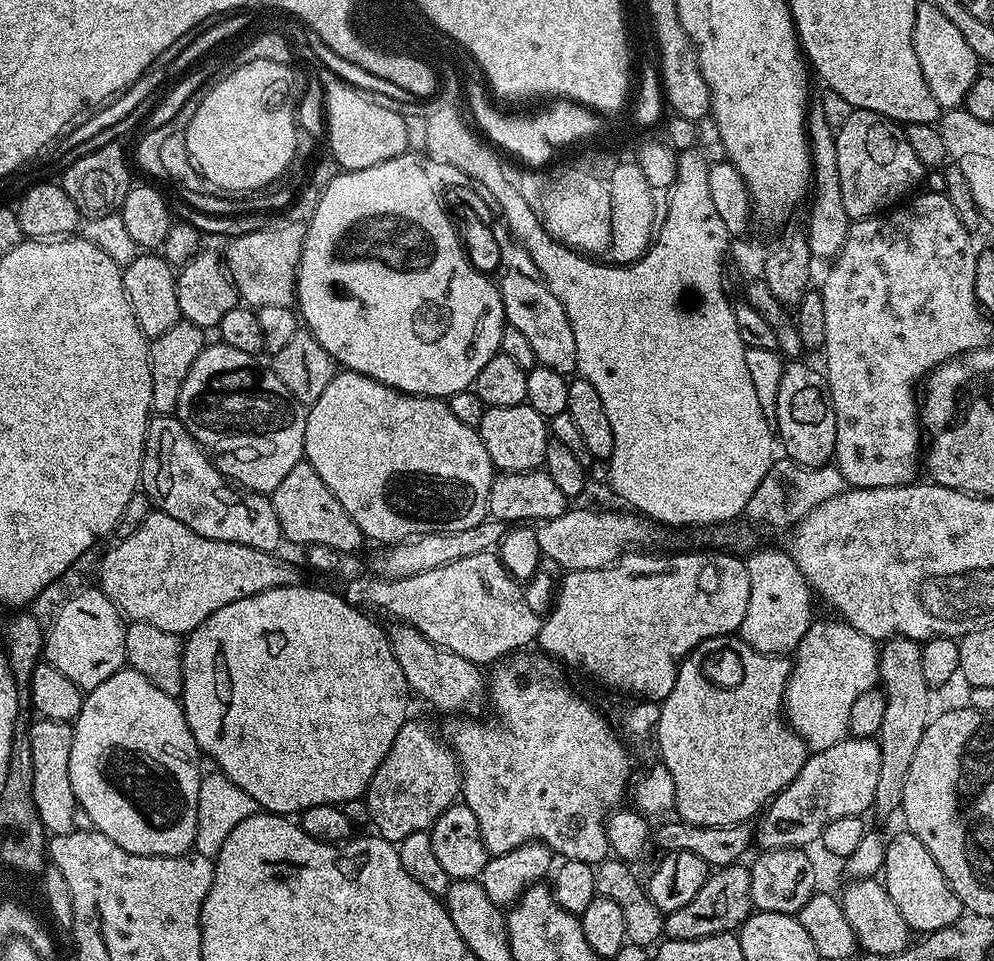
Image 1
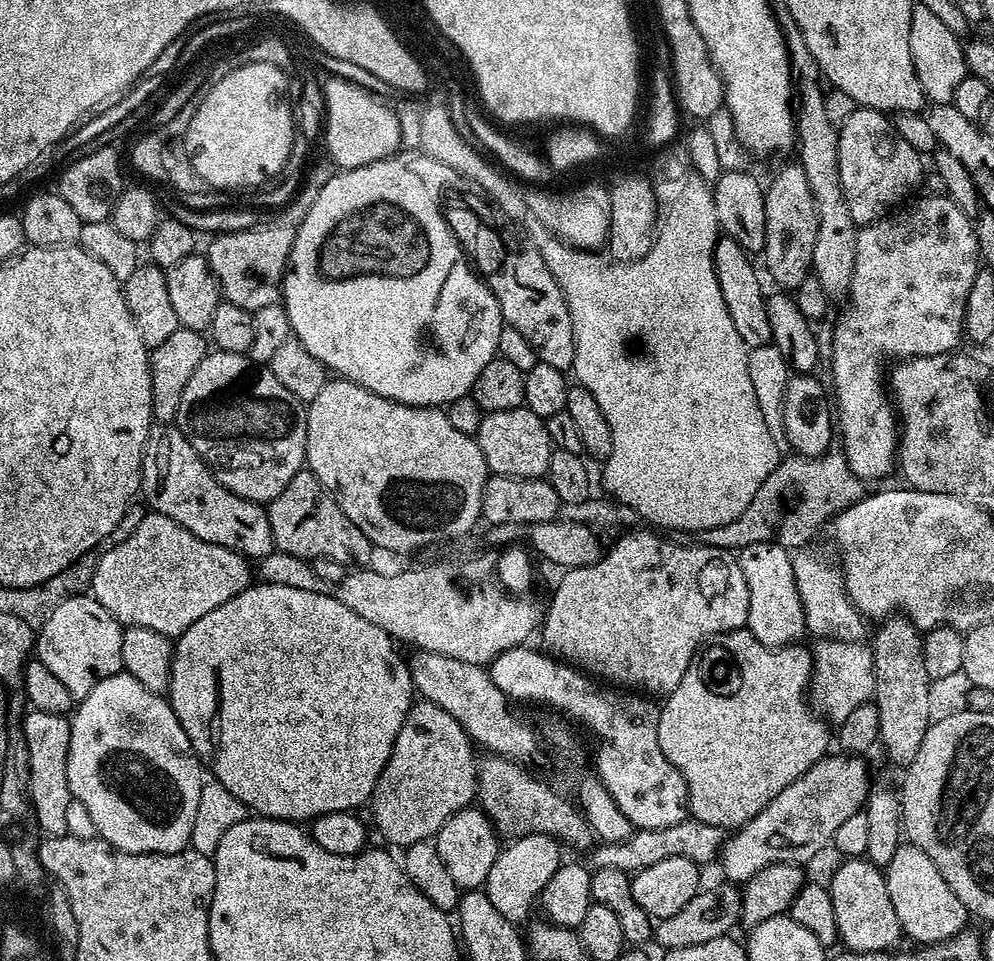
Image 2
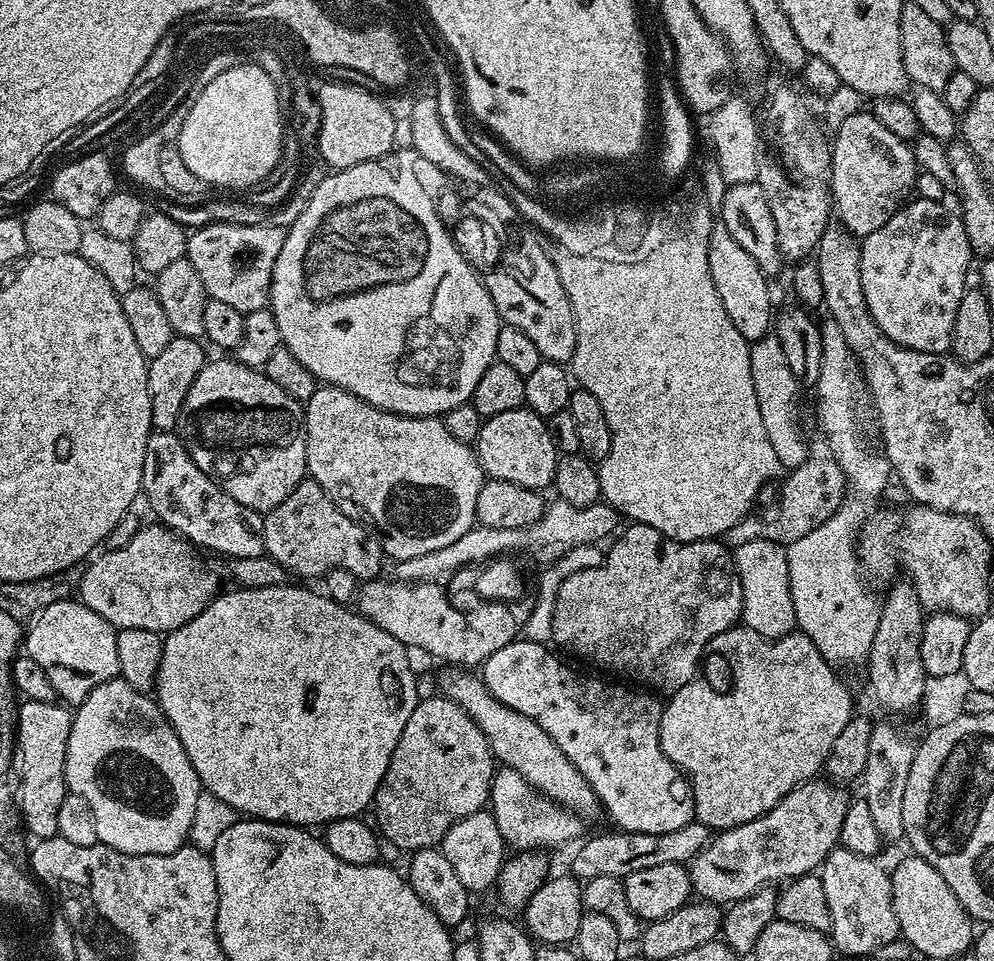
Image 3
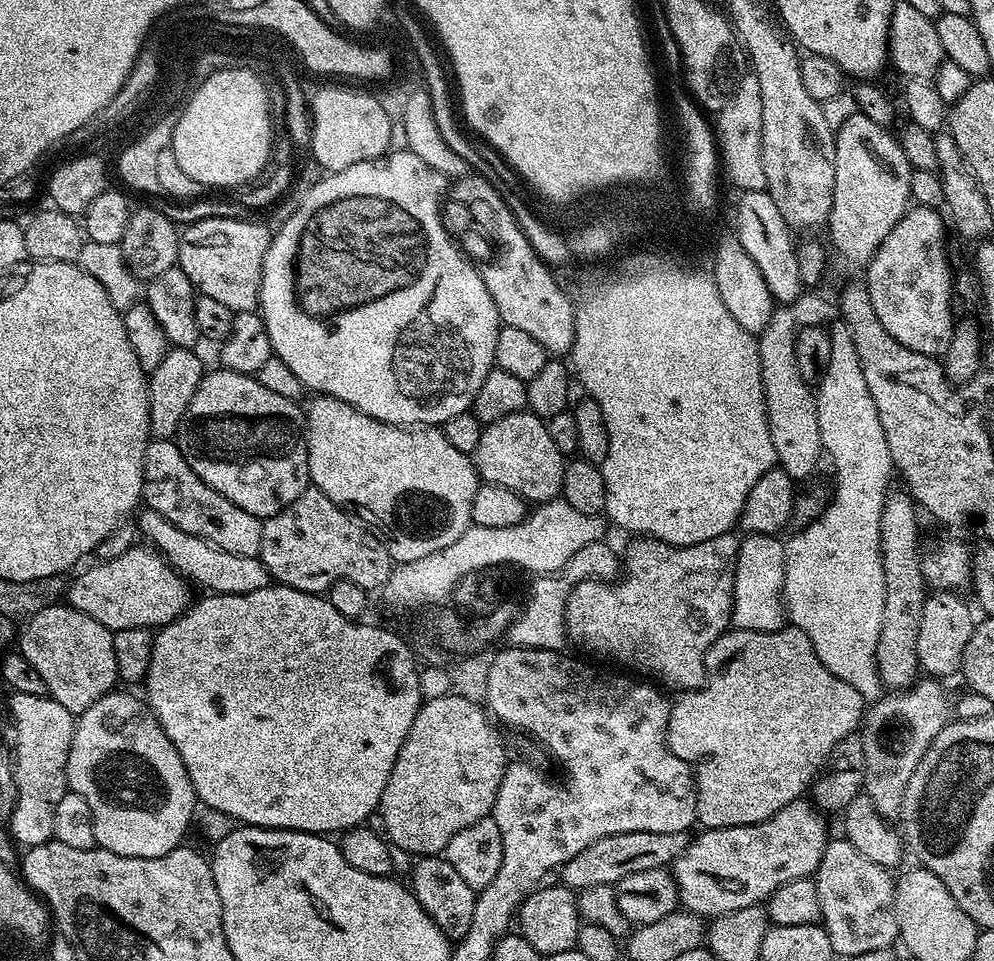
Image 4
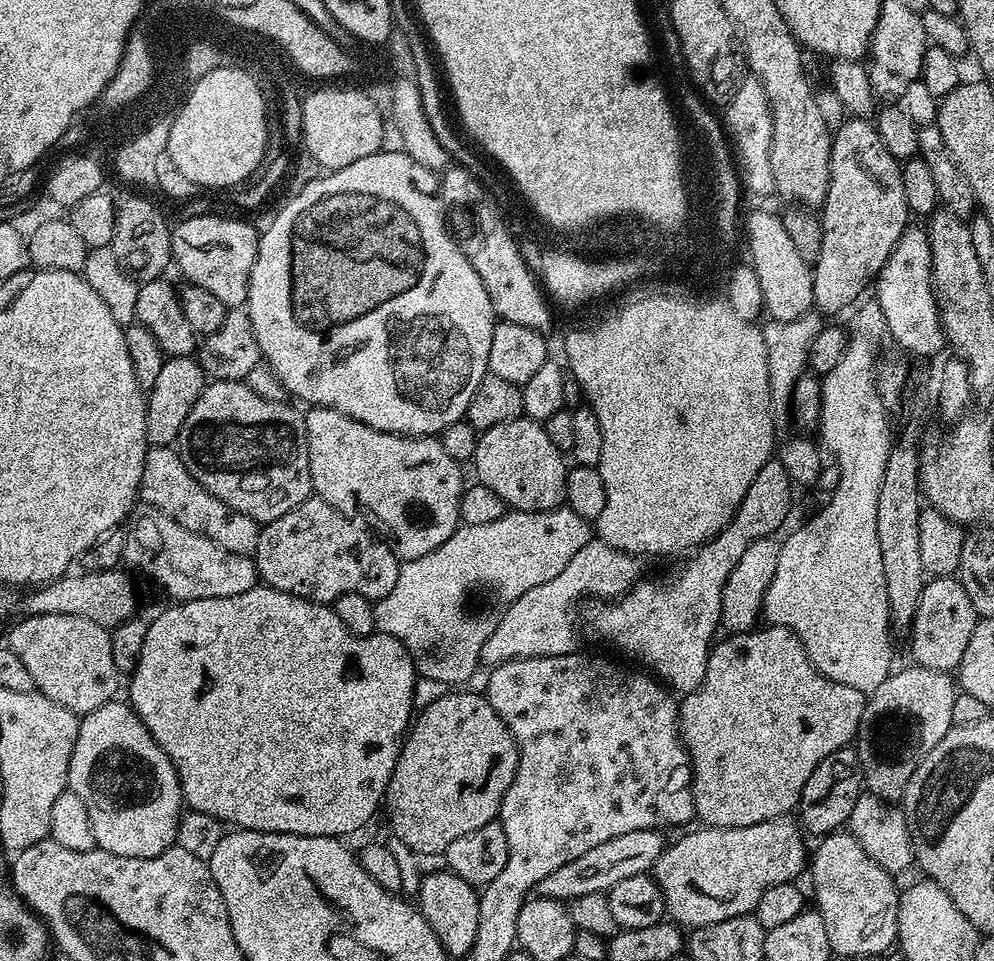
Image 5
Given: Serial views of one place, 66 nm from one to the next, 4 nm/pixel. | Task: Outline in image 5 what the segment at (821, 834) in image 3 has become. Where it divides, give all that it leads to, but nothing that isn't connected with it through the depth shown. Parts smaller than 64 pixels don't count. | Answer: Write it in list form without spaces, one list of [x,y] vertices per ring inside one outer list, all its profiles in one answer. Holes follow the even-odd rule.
[[[788,814],[754,826],[696,826],[677,844],[669,843],[656,863],[654,879],[662,890],[665,913],[688,930],[755,913],[758,898],[770,886],[791,884],[803,868],[805,871],[810,848],[804,845],[804,839],[799,823]]]

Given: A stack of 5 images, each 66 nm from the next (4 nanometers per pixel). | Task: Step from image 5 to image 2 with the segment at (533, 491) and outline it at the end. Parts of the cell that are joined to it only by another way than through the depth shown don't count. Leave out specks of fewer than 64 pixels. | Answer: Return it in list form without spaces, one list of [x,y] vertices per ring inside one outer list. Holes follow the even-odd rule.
[[[529,408],[485,412],[474,439],[482,450],[482,458],[486,458],[489,473],[517,476],[523,480],[547,477],[554,445],[545,417],[534,414]]]

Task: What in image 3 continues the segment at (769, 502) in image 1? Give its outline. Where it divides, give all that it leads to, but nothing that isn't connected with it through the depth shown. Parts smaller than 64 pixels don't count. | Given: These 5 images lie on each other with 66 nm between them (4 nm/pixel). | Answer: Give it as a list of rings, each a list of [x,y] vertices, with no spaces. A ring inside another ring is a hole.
[[[809,457],[803,464],[791,469],[786,476],[780,490],[776,516],[770,520],[760,520],[756,514],[750,514],[739,520],[722,537],[727,546],[735,548],[758,539],[768,539],[783,546],[793,544],[832,517],[847,497],[847,480],[841,467],[831,457]]]

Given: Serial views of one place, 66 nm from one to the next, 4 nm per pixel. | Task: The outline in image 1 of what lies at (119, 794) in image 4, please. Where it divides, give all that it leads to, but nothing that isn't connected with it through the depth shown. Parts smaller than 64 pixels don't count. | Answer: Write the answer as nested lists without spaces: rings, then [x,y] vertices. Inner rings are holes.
[[[125,666],[114,674],[110,674],[110,678],[106,678],[106,682],[102,682],[102,686],[98,686],[94,691],[85,695],[84,705],[76,716],[72,729],[70,786],[74,786],[77,805],[90,814],[93,829],[106,834],[106,838],[118,842],[118,846],[122,846],[122,850],[130,850],[130,854],[142,854],[143,856],[182,856],[193,847],[195,842],[199,784],[202,777],[200,760],[202,761],[202,753],[200,747],[194,742],[194,734],[190,734],[183,703],[177,697],[166,694],[166,690],[158,690],[158,686],[154,686],[154,682],[150,682],[150,678],[146,678],[146,674],[138,674],[138,670]]]

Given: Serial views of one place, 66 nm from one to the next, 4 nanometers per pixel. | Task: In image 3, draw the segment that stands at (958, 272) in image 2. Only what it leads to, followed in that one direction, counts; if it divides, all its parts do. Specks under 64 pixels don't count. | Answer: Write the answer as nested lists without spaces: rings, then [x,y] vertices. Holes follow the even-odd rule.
[[[909,199],[892,215],[890,222],[886,222],[886,226],[878,226],[874,234],[860,240],[862,294],[869,314],[886,338],[919,352],[947,353],[951,349],[954,314],[969,283],[968,267],[974,261],[960,213],[955,207],[947,208],[946,205],[944,200]]]

